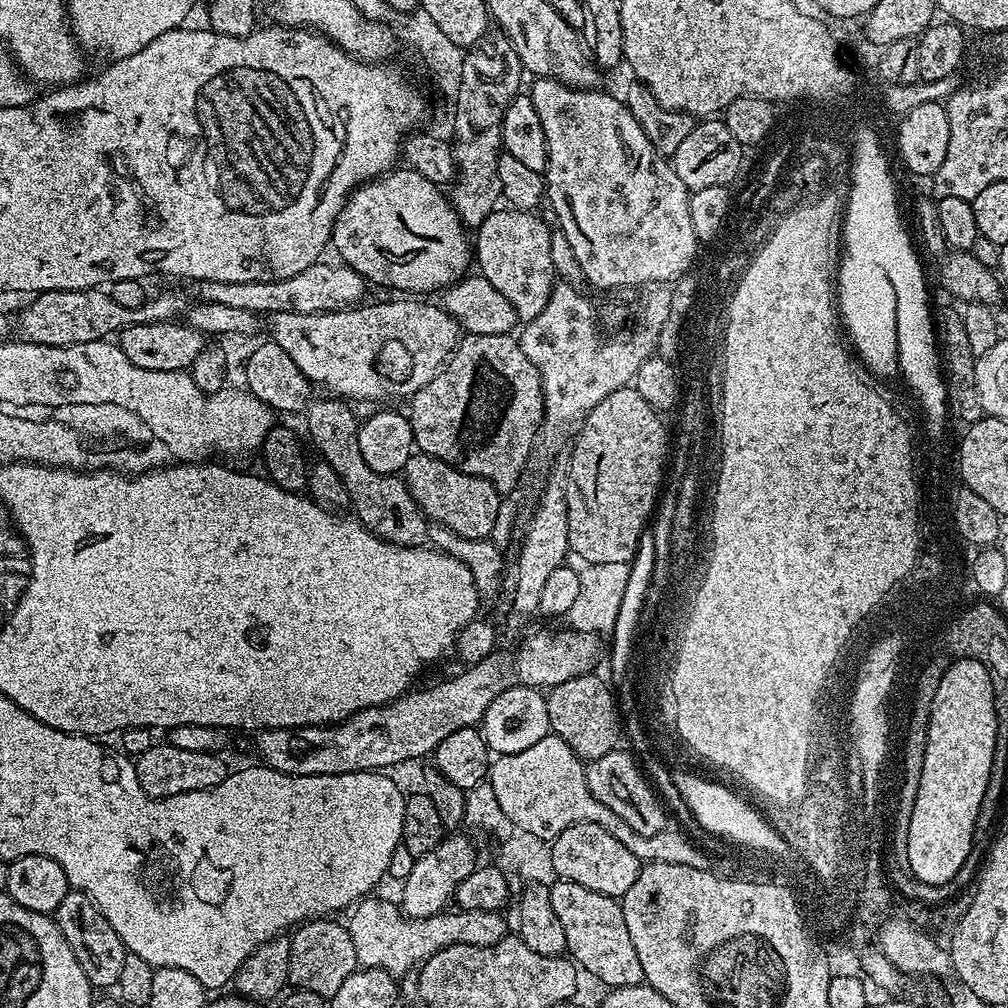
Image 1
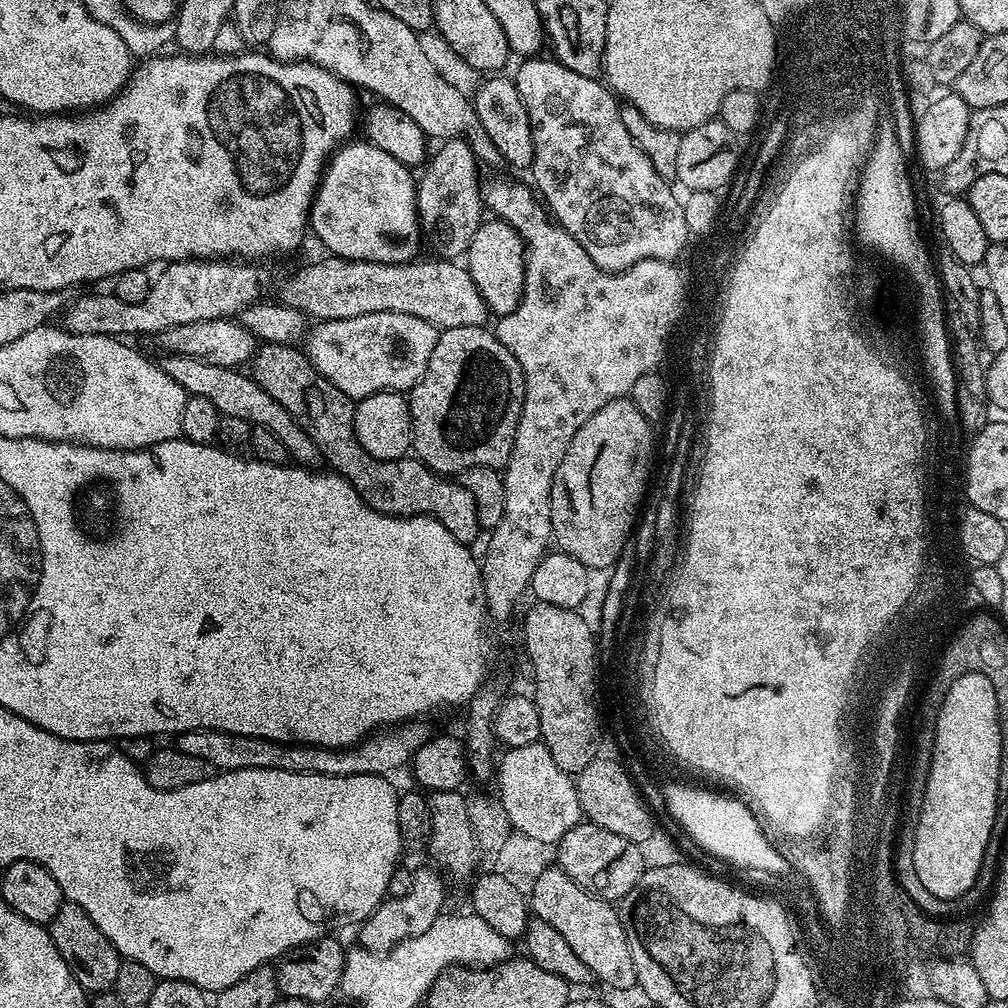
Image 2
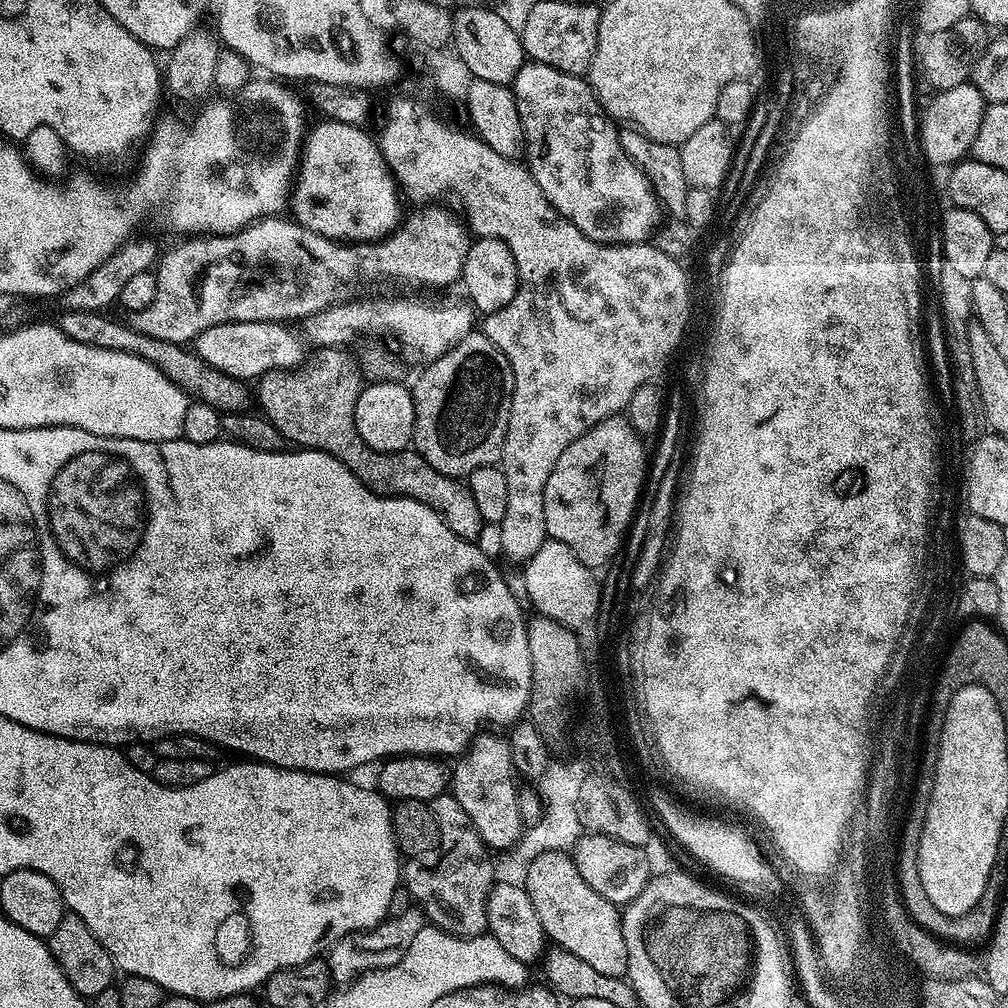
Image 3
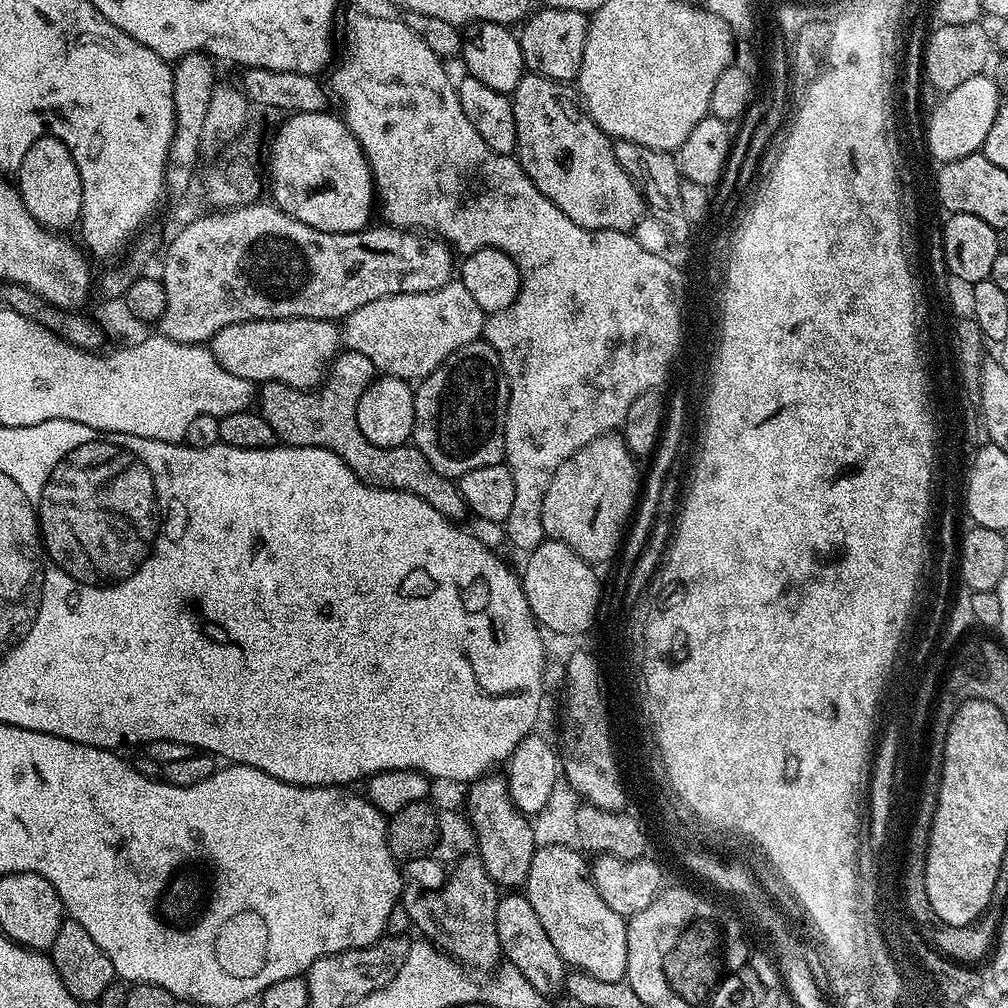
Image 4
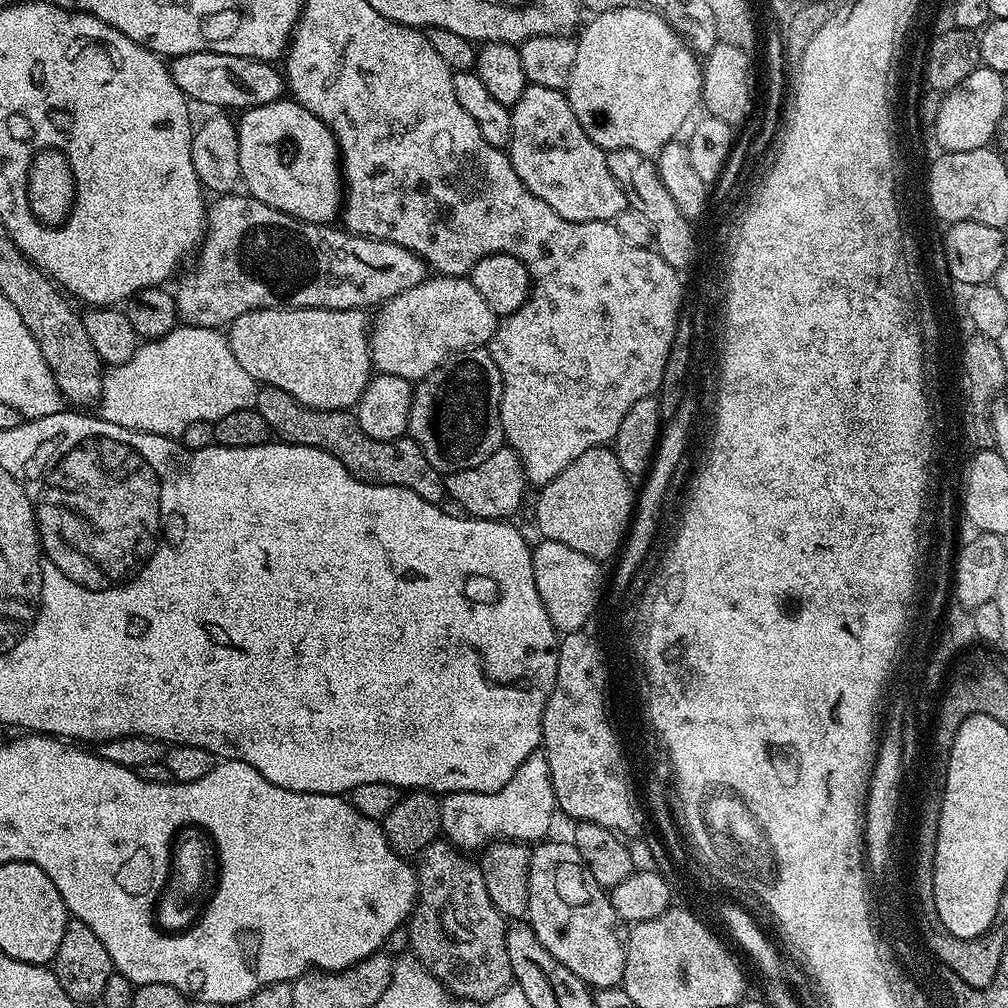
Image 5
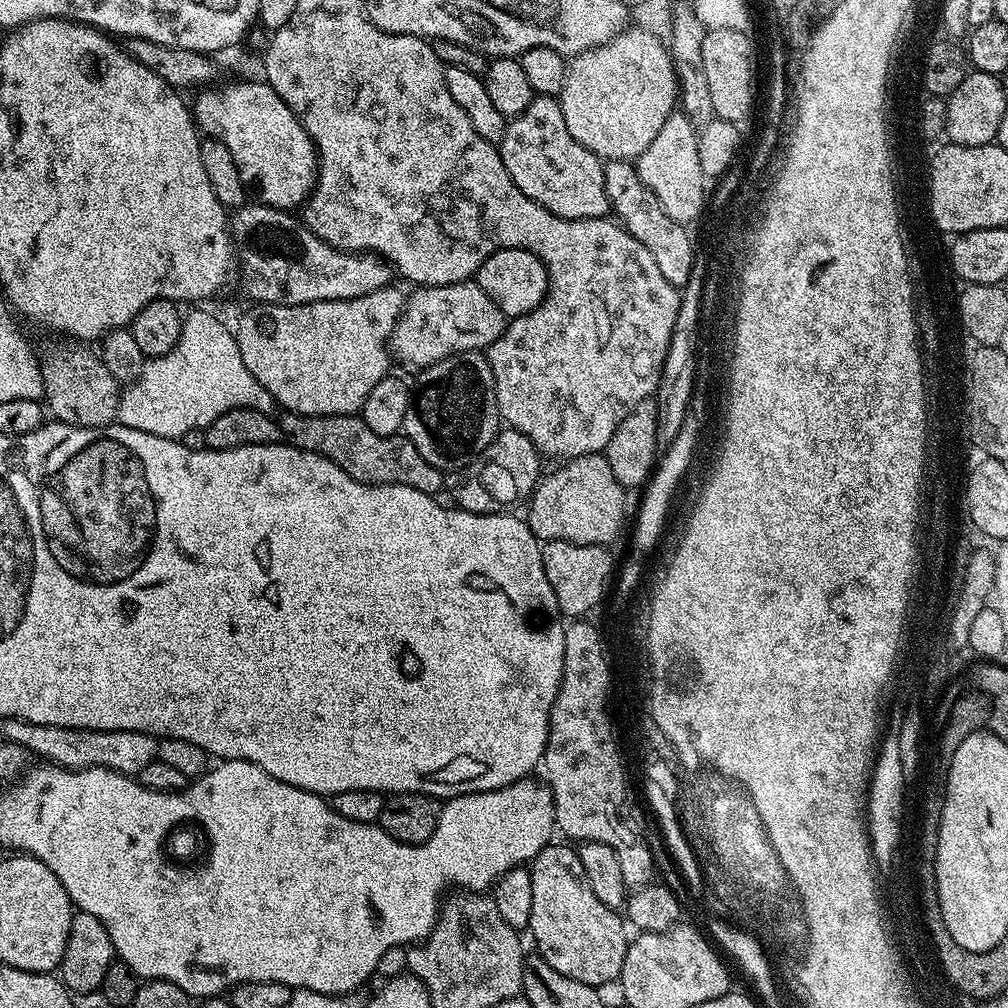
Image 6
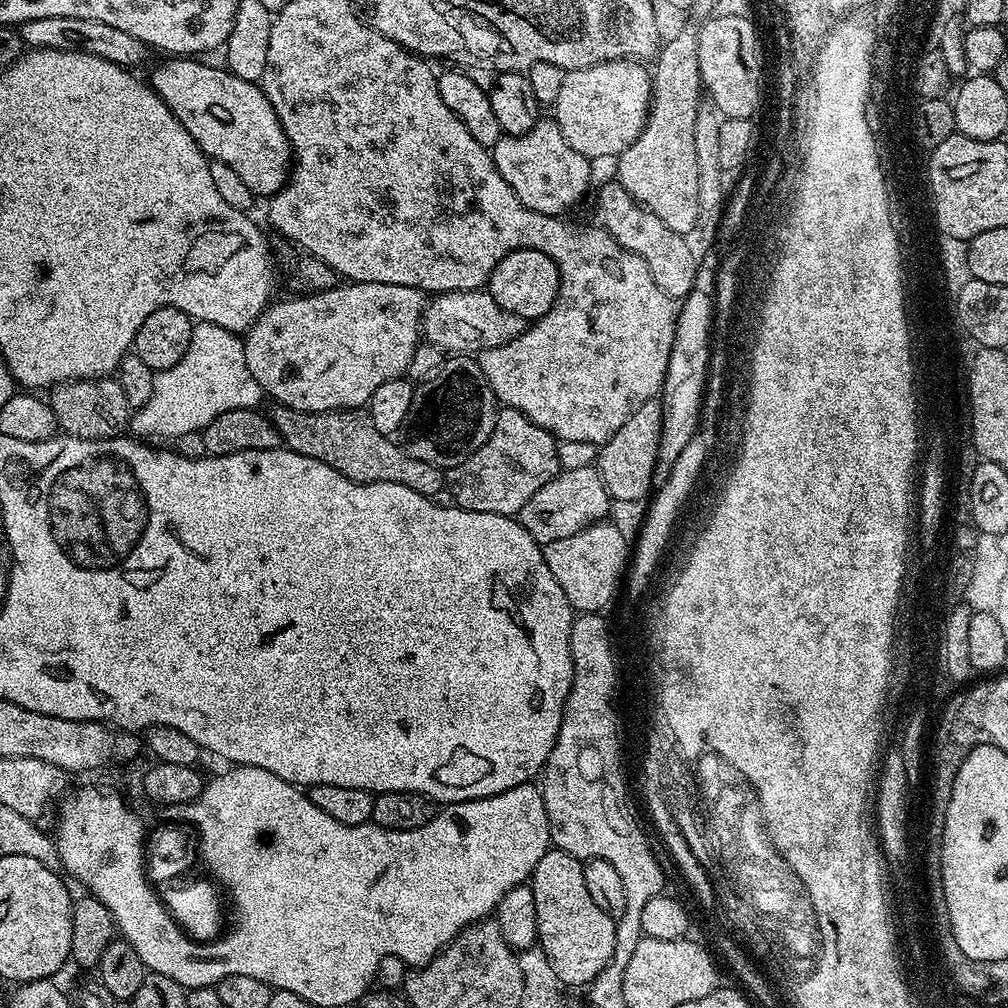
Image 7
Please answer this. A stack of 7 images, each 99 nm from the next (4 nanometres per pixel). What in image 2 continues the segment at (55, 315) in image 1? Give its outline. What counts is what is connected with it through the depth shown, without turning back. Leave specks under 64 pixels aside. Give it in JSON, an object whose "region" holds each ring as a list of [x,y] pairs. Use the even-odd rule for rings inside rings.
{"region":[[[193,258],[177,260],[169,263],[168,268],[159,277],[153,279],[152,292],[142,298],[142,302],[122,302],[122,298],[112,295],[111,291],[92,292],[89,296],[76,296],[70,307],[63,313],[63,327],[79,336],[114,336],[117,338],[132,338],[128,336],[155,337],[158,332],[165,332],[174,326],[186,326],[186,322],[206,322],[207,320],[222,320],[236,318],[242,310],[257,303],[264,292],[264,276],[257,265],[252,262],[233,262],[228,258]]]}

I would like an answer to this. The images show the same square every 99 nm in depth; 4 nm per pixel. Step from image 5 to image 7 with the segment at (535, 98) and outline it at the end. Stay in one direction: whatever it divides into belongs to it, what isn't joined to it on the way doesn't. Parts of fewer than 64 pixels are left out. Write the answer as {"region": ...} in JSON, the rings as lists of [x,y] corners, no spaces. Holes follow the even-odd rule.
{"region":[[[539,119],[521,136],[501,135],[500,141],[490,151],[498,174],[502,174],[520,201],[535,212],[563,217],[564,211],[574,207],[587,194],[588,187],[589,192],[593,187],[593,161],[578,154],[578,150],[562,138],[562,130],[558,130],[555,119]]]}

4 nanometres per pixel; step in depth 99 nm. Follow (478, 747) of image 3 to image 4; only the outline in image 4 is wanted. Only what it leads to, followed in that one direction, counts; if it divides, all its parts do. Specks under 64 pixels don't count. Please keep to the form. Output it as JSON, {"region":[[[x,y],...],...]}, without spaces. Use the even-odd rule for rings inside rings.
{"region":[[[489,774],[467,785],[468,823],[476,832],[478,850],[486,866],[486,874],[504,890],[523,889],[530,874],[530,862],[538,847],[538,832],[530,825],[529,817],[516,811],[516,805],[508,797],[508,782],[503,775]]]}

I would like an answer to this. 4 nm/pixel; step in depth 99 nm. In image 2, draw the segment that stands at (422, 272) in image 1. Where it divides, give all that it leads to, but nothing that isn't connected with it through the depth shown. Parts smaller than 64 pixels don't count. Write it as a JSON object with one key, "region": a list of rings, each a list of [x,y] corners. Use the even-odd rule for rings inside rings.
{"region":[[[363,139],[345,142],[332,153],[320,178],[320,187],[312,197],[310,232],[316,235],[333,256],[344,260],[365,260],[379,264],[406,264],[421,255],[422,225],[416,210],[417,181],[412,180],[409,165],[398,162],[386,150],[378,150]]]}

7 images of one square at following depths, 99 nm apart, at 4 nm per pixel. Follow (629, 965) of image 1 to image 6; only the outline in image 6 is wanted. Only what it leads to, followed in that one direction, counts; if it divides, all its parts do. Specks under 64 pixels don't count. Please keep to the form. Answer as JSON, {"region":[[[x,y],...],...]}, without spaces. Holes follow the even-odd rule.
{"region":[[[549,843],[530,861],[532,901],[527,931],[532,932],[535,951],[558,974],[599,989],[600,984],[619,981],[630,943],[630,936],[624,933],[626,920],[617,909],[598,902],[582,870],[579,851],[567,843],[556,843]]]}

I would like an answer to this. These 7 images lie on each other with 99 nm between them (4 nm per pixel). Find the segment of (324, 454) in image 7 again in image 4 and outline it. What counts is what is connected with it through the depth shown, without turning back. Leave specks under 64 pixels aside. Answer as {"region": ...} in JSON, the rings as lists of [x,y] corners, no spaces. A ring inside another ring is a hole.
{"region":[[[344,350],[332,361],[324,383],[311,390],[292,388],[288,384],[273,380],[261,383],[258,388],[258,411],[261,416],[266,418],[266,422],[270,422],[270,430],[274,430],[277,441],[281,445],[330,450],[334,454],[338,454],[338,458],[342,458],[342,462],[346,462],[348,469],[362,483],[369,484],[372,488],[385,488],[395,492],[414,494],[418,498],[422,498],[422,502],[434,506],[434,510],[438,510],[438,514],[442,514],[448,520],[463,521],[463,516],[467,517],[469,511],[460,493],[459,483],[453,477],[438,474],[438,470],[434,470],[434,466],[430,466],[430,462],[426,462],[424,455],[411,443],[399,444],[397,448],[374,446],[374,442],[370,442],[366,438],[366,434],[362,434],[362,430],[358,430],[356,407],[368,385],[377,379],[377,376],[374,362],[370,362],[370,358],[366,358],[366,354]]]}

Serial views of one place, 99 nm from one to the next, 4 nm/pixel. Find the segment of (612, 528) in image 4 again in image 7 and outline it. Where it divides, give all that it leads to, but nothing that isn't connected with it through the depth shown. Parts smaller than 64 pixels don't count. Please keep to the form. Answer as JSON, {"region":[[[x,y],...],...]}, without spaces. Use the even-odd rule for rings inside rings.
{"region":[[[565,467],[518,514],[520,525],[533,536],[537,544],[543,546],[558,538],[570,538],[570,534],[578,534],[578,530],[589,528],[591,524],[603,521],[608,512],[610,497],[595,467]]]}

